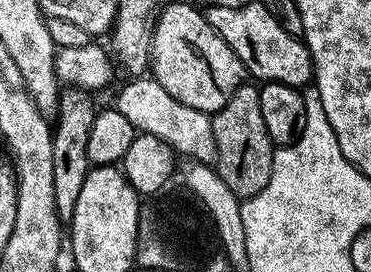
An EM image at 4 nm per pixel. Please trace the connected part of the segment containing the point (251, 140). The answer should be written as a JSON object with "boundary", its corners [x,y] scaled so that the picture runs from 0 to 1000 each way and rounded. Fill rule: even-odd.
{"boundary":[[[658,301],[623,346],[593,408],[574,415],[571,493],[582,507],[582,621],[615,695],[650,739],[674,735],[733,654],[739,511],[712,463],[712,419],[701,419],[701,346],[682,305]]]}

